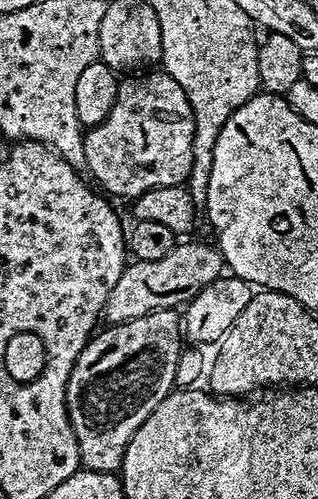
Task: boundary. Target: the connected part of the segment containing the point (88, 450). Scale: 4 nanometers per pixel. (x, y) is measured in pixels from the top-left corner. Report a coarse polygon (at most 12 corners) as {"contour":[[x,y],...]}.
{"contour":[[182,319],[97,330],[68,382],[80,462],[116,473],[173,394]]}

